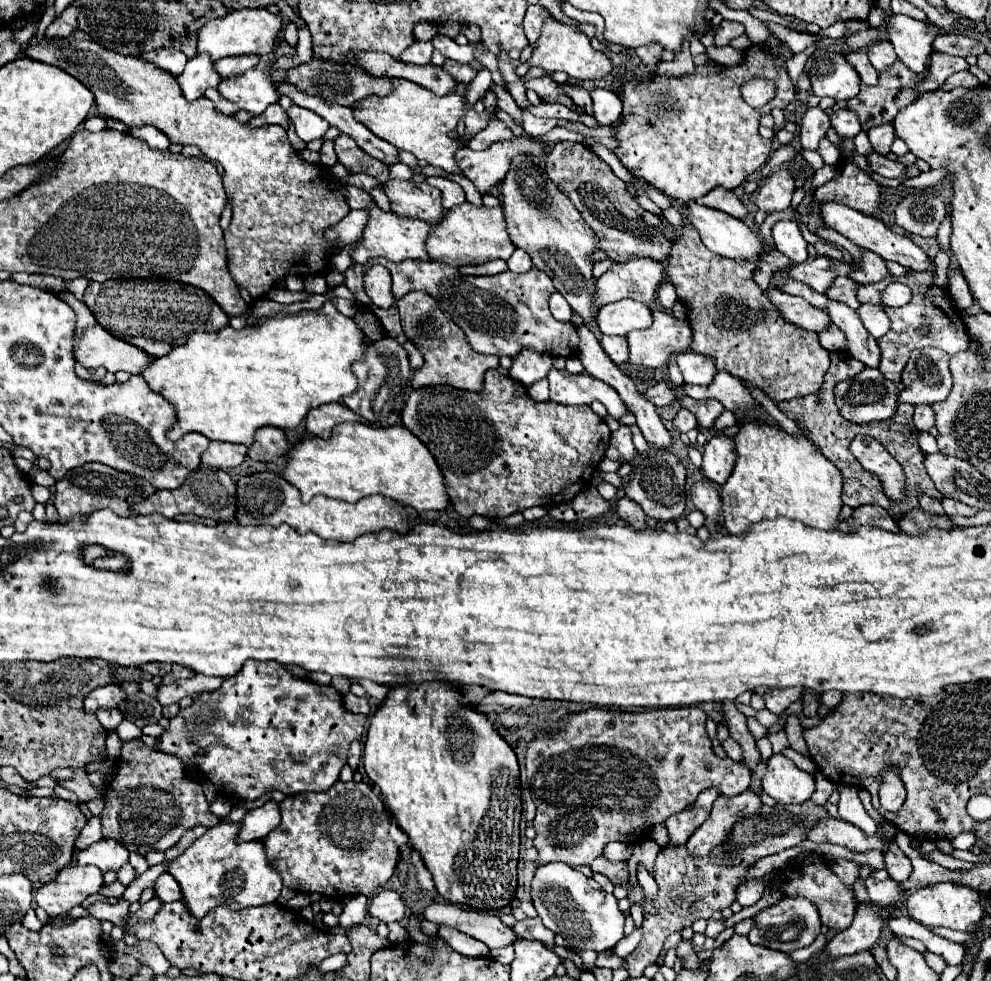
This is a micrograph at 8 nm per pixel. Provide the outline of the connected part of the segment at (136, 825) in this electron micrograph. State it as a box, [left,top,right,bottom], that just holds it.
[101,739,219,855]

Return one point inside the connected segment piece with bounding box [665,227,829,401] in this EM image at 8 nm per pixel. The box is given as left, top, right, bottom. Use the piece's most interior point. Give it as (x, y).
(733, 324)

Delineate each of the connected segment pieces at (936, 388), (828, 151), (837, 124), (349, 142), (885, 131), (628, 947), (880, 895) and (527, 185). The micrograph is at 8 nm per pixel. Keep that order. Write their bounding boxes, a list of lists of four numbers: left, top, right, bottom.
[[897,347,953,405],[817,139,841,165],[829,109,861,139],[333,135,389,183],[869,125,895,155],[611,929,641,957],[865,877,903,905],[501,155,597,325]]

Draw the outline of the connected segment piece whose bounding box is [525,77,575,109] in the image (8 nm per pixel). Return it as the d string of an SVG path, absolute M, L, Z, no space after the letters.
M539 77L539 79L531 79L531 81L525 81L527 87L531 87L533 91L537 91L539 97L543 97L545 101L553 101L553 103L565 103L567 107L573 107L573 101L569 97L565 97L563 93L559 93L559 85L551 79L551 77Z

